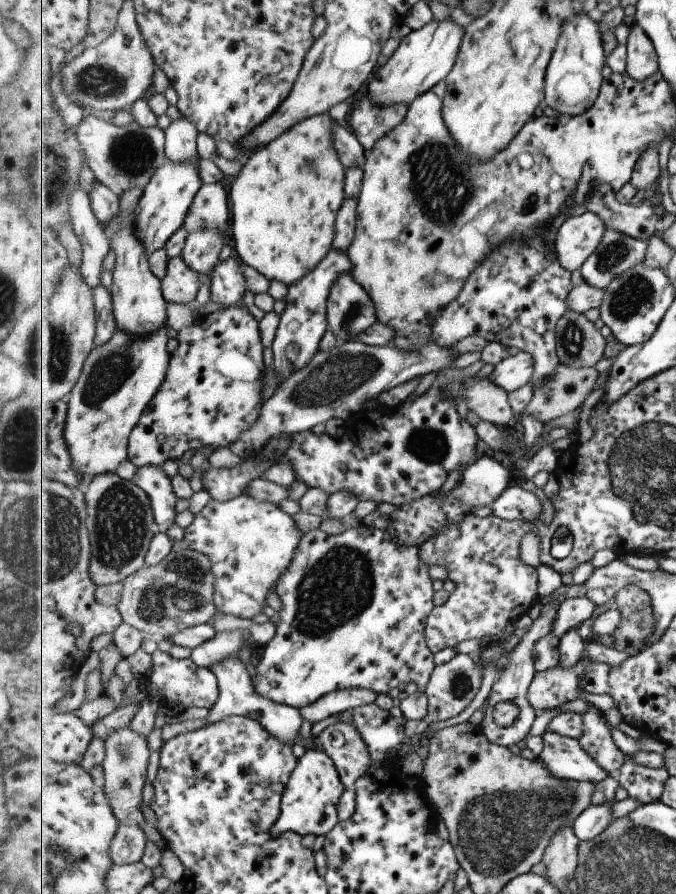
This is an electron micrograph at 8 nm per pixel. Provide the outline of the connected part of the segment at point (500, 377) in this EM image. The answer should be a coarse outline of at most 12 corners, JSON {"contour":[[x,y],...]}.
{"contour":[[519,351],[488,377],[508,393],[530,384],[533,356]]}

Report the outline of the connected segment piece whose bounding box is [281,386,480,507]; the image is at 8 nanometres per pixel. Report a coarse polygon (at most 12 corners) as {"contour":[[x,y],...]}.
{"contour":[[441,386],[355,438],[310,430],[281,462],[330,495],[399,507],[478,460]]}

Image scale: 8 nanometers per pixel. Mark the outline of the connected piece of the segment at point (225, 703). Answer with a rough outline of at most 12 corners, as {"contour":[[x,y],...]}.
{"contour":[[239,656],[217,662],[220,695],[209,725],[230,716],[257,720],[295,744],[304,716],[267,700]]}

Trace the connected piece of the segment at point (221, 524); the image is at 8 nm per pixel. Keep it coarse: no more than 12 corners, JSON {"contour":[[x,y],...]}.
{"contour":[[211,498],[185,529],[215,617],[252,619],[304,532],[277,504]]}

